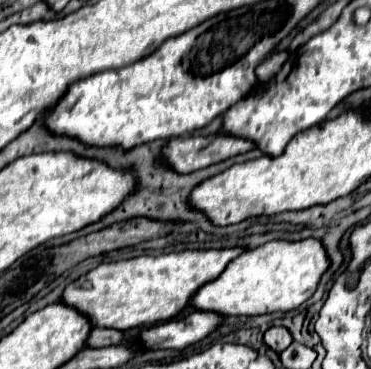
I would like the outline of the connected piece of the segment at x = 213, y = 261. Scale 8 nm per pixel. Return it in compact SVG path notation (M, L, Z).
M207 249L207 251L181 251L157 257L133 257L115 263L103 263L97 269L81 275L69 283L61 295L61 303L87 315L91 327L107 327L127 331L133 327L149 327L173 319L189 297L203 285L213 281L229 261L239 257L243 249Z

